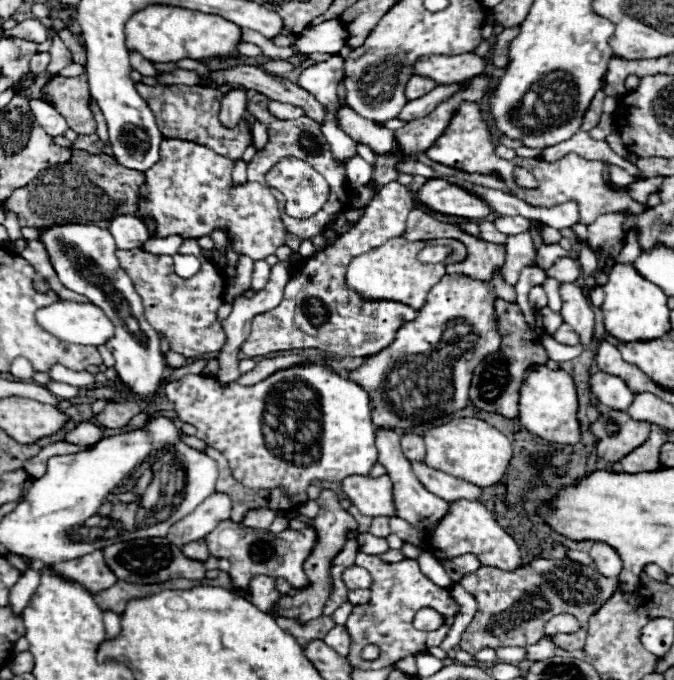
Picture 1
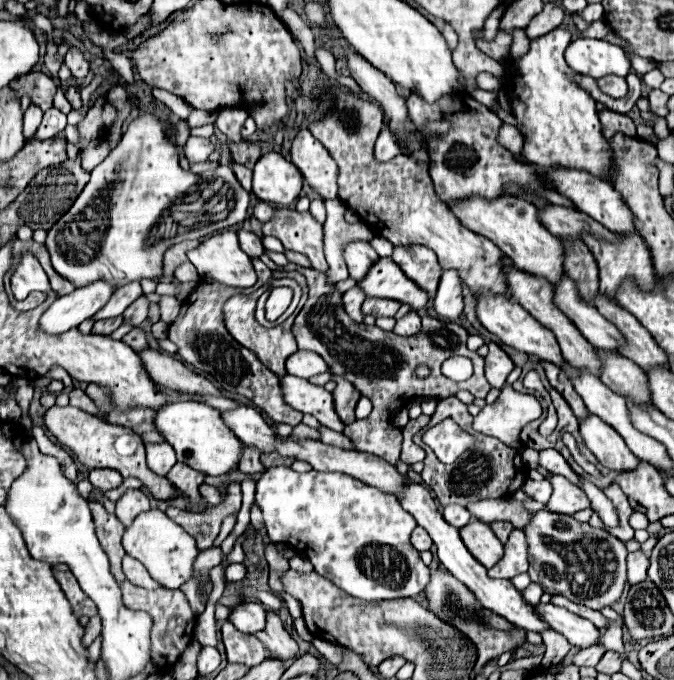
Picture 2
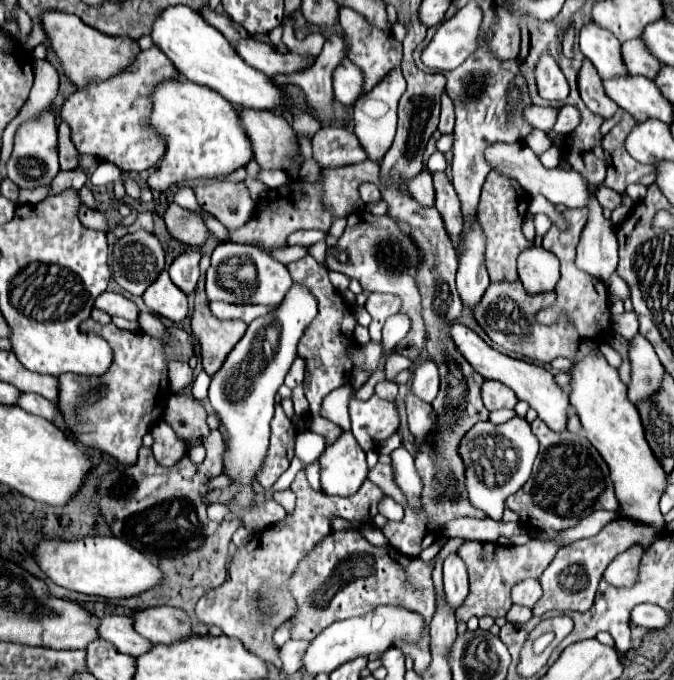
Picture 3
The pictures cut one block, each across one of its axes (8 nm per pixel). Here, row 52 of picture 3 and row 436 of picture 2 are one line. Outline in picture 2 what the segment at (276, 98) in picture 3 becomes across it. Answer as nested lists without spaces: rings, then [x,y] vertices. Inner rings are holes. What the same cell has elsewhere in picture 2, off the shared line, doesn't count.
[[[186,400],[186,402],[170,402],[156,412],[156,426],[166,436],[166,442],[176,450],[178,462],[204,472],[208,476],[222,476],[238,468],[242,450],[246,444],[226,426],[220,412],[210,408],[208,404]]]

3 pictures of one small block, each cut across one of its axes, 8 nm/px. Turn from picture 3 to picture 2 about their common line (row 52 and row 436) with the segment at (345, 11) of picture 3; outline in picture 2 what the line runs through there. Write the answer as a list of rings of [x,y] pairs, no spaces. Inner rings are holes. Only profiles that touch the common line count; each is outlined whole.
[[[264,252],[260,259],[272,271],[295,271],[306,276],[308,280],[308,302],[304,304],[302,312],[296,316],[296,322],[292,326],[292,334],[296,336],[298,348],[300,350],[312,350],[320,354],[330,370],[354,384],[354,388],[372,400],[374,410],[368,418],[355,420],[354,424],[346,425],[343,434],[346,434],[354,448],[358,452],[368,452],[374,454],[392,466],[398,464],[400,460],[400,450],[402,450],[402,434],[390,424],[390,418],[394,410],[404,408],[408,402],[412,402],[416,396],[430,398],[450,398],[456,396],[460,390],[472,392],[476,398],[486,398],[488,390],[492,386],[484,378],[484,358],[478,356],[476,352],[466,348],[468,332],[464,326],[456,322],[442,322],[432,316],[424,316],[424,326],[416,336],[396,336],[394,332],[384,332],[378,326],[366,326],[350,320],[350,316],[342,308],[342,296],[336,292],[334,284],[326,282],[326,274],[318,270],[308,270],[296,264],[287,264],[284,267],[276,265]],[[452,356],[466,356],[474,364],[474,374],[468,378],[468,382],[452,382],[444,374],[440,374],[440,364],[446,358]],[[418,364],[426,364],[430,368],[428,378],[416,378],[414,368]]]

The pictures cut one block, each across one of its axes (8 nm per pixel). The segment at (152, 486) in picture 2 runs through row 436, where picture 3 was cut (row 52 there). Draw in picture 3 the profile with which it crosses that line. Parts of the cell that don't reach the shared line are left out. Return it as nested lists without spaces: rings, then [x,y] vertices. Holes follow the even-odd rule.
[[[44,12],[42,16],[44,30],[48,34],[48,40],[52,42],[54,52],[58,54],[62,68],[66,76],[78,86],[84,88],[84,84],[92,84],[92,80],[104,80],[108,76],[114,76],[116,72],[122,72],[132,64],[134,60],[134,44],[136,40],[126,36],[108,36],[100,30],[94,30],[78,20],[78,16],[64,14],[64,12]]]

